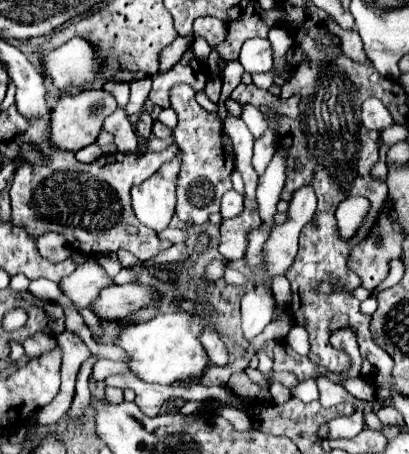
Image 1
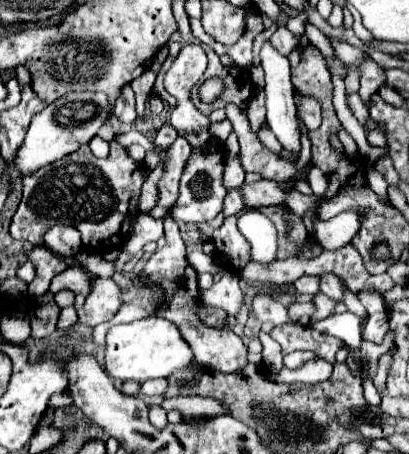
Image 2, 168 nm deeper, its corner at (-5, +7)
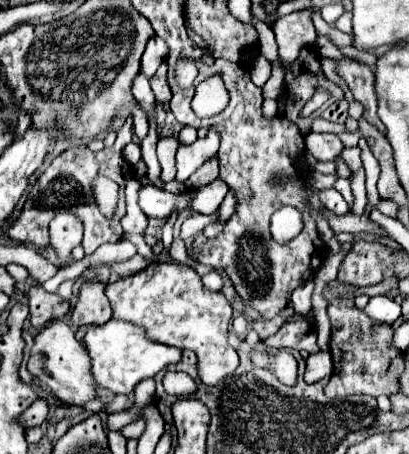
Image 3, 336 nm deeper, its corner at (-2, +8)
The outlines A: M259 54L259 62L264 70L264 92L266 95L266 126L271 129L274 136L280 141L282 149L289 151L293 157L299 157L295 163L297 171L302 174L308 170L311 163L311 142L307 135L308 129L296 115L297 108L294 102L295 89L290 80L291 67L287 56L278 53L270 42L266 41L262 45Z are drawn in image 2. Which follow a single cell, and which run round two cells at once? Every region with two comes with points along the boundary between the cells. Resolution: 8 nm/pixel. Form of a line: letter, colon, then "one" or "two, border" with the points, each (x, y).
A: two, border (297, 115), (296, 121), (300, 131), (299, 156)

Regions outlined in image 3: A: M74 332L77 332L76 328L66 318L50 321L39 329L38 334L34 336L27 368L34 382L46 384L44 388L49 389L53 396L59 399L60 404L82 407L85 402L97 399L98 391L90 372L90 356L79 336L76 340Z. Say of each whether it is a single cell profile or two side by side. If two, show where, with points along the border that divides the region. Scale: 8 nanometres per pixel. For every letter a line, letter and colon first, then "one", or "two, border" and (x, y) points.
A: one

